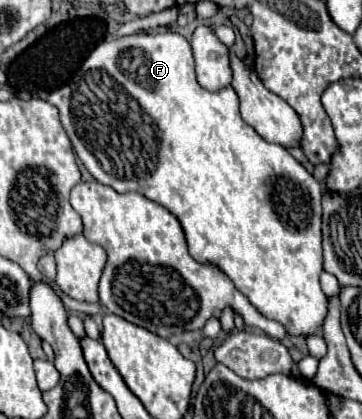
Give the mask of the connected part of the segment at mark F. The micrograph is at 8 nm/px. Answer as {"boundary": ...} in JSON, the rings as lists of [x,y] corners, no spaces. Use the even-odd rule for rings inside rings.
{"boundary":[[[137,32],[131,36],[115,38],[111,42],[99,44],[83,62],[79,68],[79,84],[67,84],[63,88],[57,88],[53,92],[37,92],[39,98],[55,104],[61,114],[61,122],[73,142],[73,150],[83,162],[83,166],[89,170],[89,174],[105,184],[115,188],[117,192],[139,192],[145,198],[165,206],[171,214],[175,214],[185,230],[187,246],[191,256],[201,264],[213,264],[217,266],[229,280],[243,292],[249,302],[269,320],[277,320],[285,324],[285,330],[293,336],[313,336],[317,334],[317,328],[321,330],[323,320],[327,316],[327,296],[321,290],[319,274],[323,272],[322,251],[322,186],[317,182],[283,146],[265,142],[255,128],[251,128],[239,112],[239,98],[231,86],[227,86],[221,92],[209,92],[195,80],[195,66],[193,66],[193,52],[191,44],[177,32],[159,32],[159,34],[145,34]]]}

